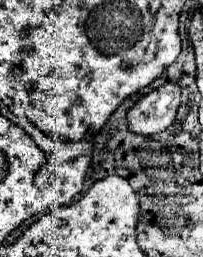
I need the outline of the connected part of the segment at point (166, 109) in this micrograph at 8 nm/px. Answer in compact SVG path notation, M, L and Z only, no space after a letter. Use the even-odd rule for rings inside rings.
M167 82L157 90L145 94L127 114L131 132L151 136L161 130L167 130L175 122L179 98L181 88L173 82Z

